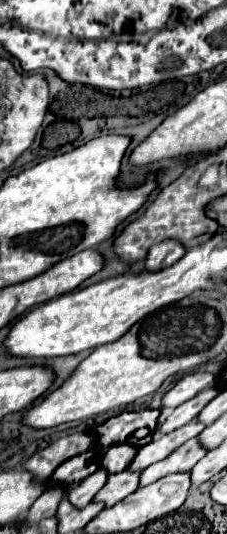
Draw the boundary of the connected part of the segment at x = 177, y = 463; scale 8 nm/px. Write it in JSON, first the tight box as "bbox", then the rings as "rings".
{"bbox":[140,438,208,486],"rings":[[[196,438],[188,440],[186,444],[182,444],[180,448],[176,448],[168,458],[148,466],[142,474],[140,474],[140,486],[148,486],[168,474],[174,474],[174,472],[190,472],[194,468],[194,464],[206,454],[208,450],[202,448]]]}

